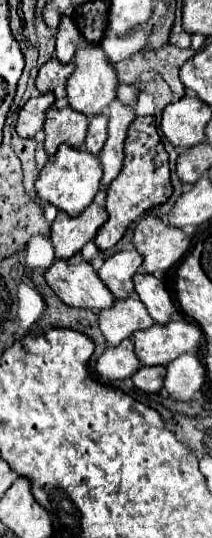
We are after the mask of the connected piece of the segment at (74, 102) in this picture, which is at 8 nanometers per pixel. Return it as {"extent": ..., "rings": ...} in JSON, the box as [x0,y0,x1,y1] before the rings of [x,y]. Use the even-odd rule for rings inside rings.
{"extent":[66,44,118,118],"rings":[[[86,44],[86,46],[78,48],[76,56],[74,56],[74,66],[76,66],[76,70],[72,72],[72,76],[68,78],[68,84],[66,84],[68,104],[76,112],[82,112],[88,118],[102,114],[108,108],[108,104],[116,98],[118,80],[116,80],[114,66],[108,62],[108,58],[104,56],[104,50],[98,44]]]}

